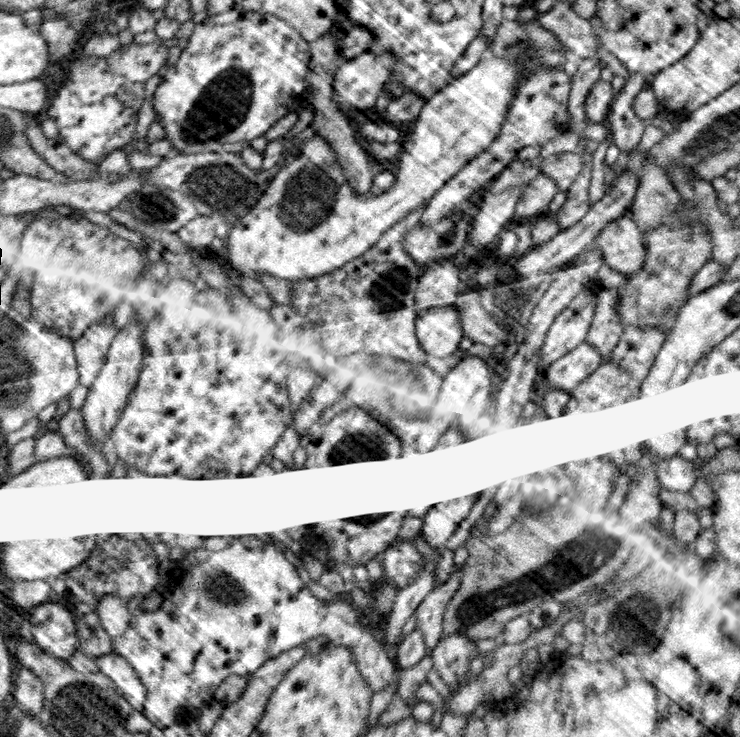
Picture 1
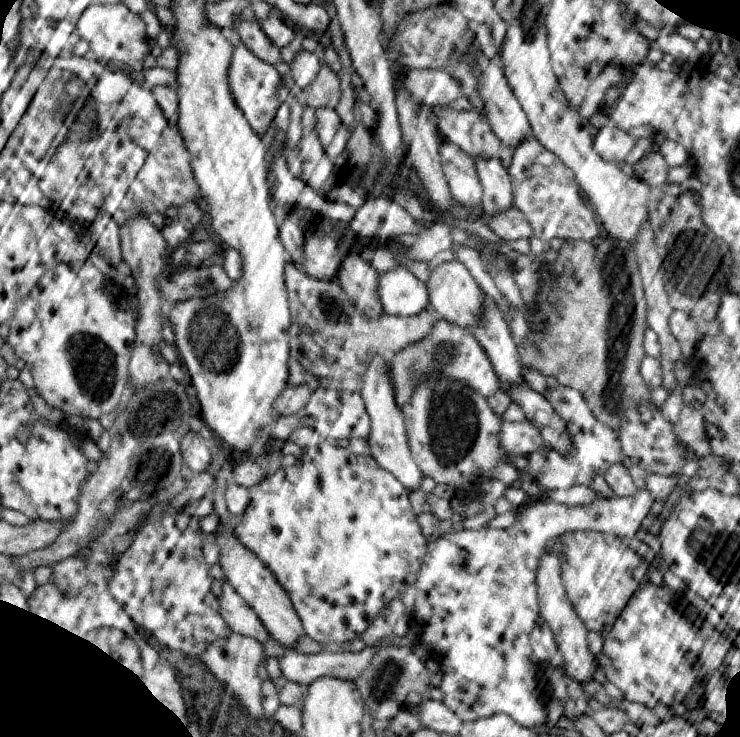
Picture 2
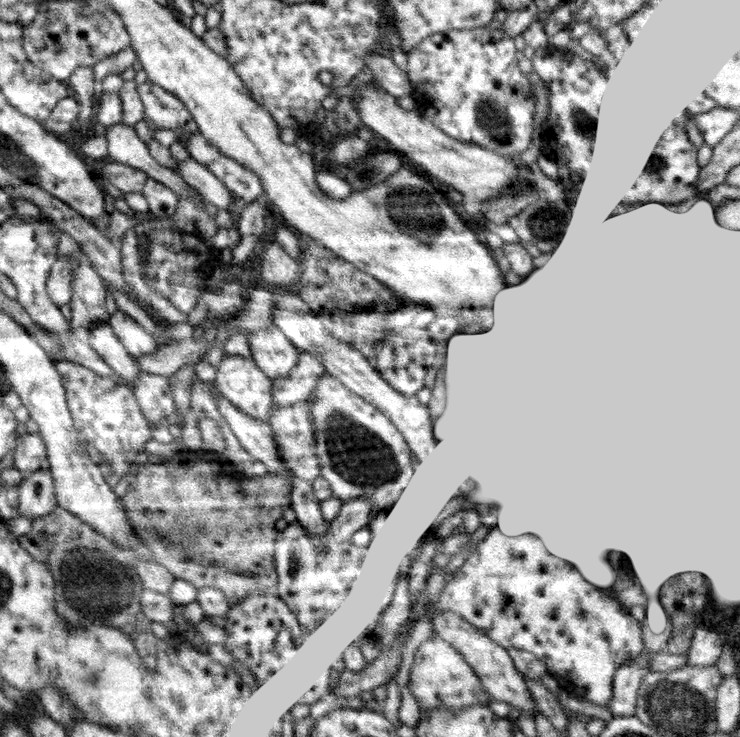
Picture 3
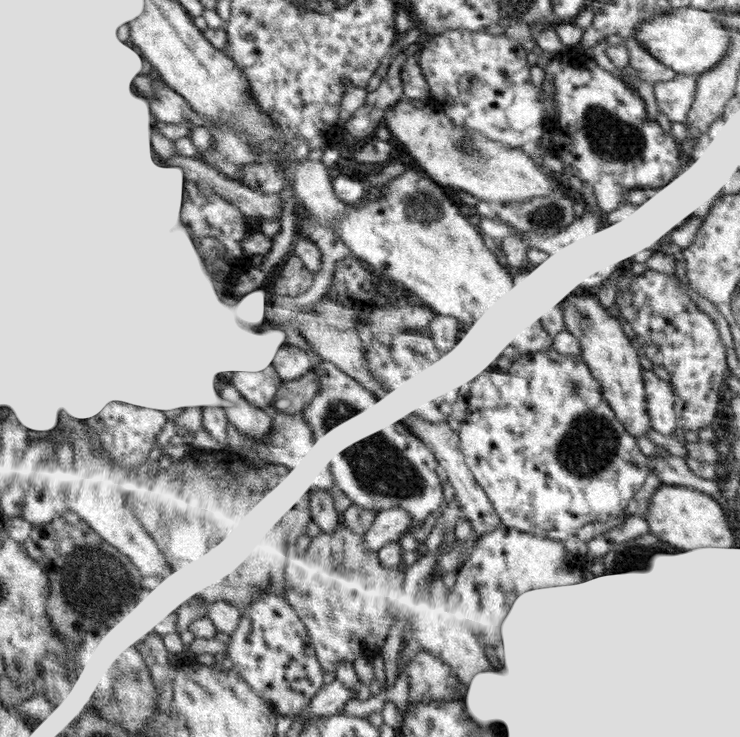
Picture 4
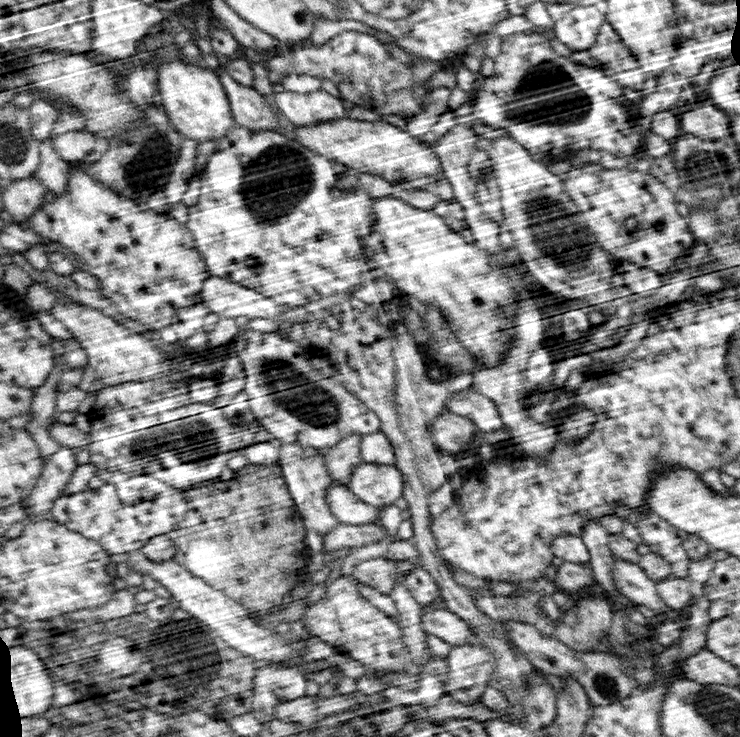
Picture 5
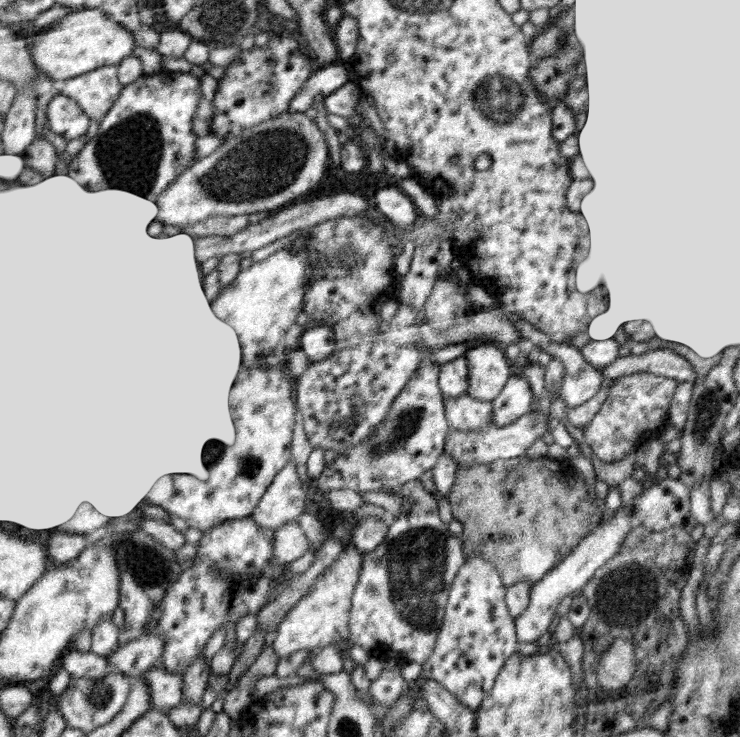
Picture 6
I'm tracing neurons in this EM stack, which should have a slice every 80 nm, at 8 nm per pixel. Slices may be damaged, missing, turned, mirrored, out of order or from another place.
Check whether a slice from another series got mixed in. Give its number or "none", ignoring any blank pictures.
none

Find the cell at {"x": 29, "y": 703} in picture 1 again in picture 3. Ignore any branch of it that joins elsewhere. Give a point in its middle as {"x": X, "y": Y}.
{"x": 730, "y": 694}

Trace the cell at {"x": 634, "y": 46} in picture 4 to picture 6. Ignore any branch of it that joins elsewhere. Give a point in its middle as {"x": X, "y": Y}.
{"x": 96, "y": 92}

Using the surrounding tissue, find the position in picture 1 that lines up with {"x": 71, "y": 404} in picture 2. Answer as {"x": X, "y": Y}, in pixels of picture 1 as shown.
{"x": 178, "y": 110}

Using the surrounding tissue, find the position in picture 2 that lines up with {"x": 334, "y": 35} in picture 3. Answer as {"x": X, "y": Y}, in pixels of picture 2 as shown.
{"x": 101, "y": 187}

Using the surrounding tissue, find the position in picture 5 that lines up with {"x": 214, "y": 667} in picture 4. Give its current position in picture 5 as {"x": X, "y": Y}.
{"x": 107, "y": 567}

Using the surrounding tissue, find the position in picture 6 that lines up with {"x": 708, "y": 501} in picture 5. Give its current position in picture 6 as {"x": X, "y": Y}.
{"x": 550, "y": 53}

